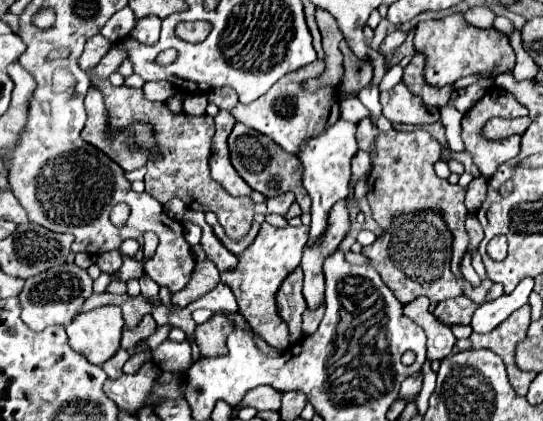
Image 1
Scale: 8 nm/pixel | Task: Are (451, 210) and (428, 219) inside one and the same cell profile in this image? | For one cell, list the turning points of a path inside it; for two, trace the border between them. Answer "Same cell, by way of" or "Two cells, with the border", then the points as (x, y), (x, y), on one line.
Two cells, with the border (402, 214), (420, 211), (425, 209), (426, 206), (433, 206), (441, 211), (443, 219), (453, 234), (453, 239)

